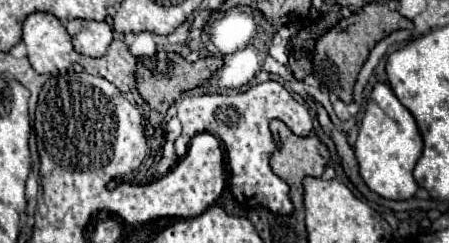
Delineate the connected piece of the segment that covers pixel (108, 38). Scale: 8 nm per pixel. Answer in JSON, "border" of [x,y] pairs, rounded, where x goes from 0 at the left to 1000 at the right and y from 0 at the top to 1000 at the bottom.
{"border":[[[147,86],[143,95],[160,185],[174,218],[196,235],[227,235],[249,177],[249,119],[232,86]]]}

